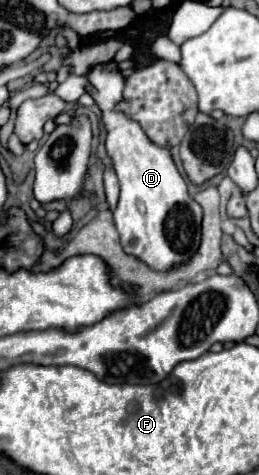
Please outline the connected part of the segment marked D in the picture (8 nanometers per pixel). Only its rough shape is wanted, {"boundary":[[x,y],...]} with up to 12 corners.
{"boundary":[[115,62],[87,78],[121,184],[125,254],[161,272],[189,262],[203,210],[169,148],[115,110]]}

